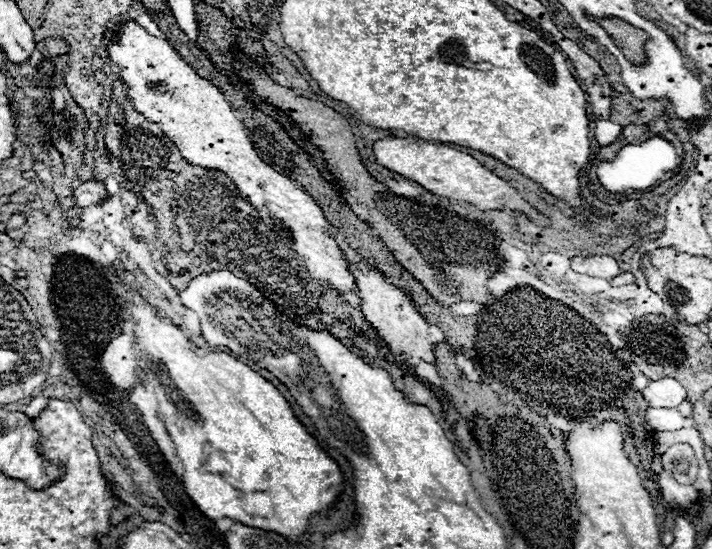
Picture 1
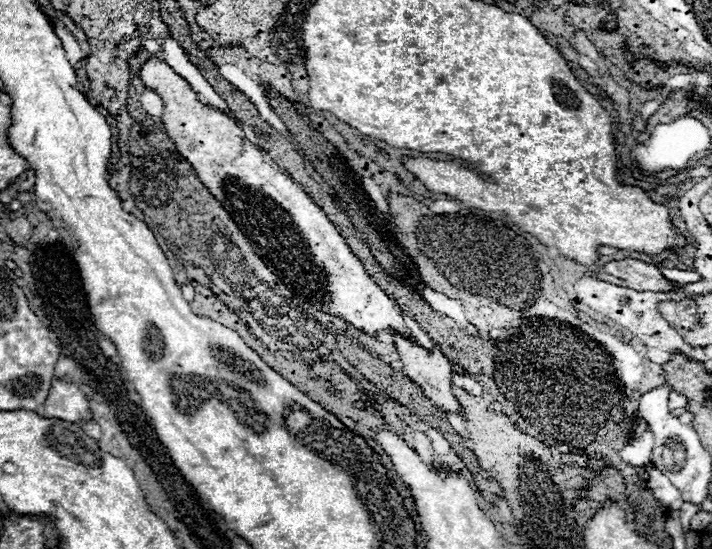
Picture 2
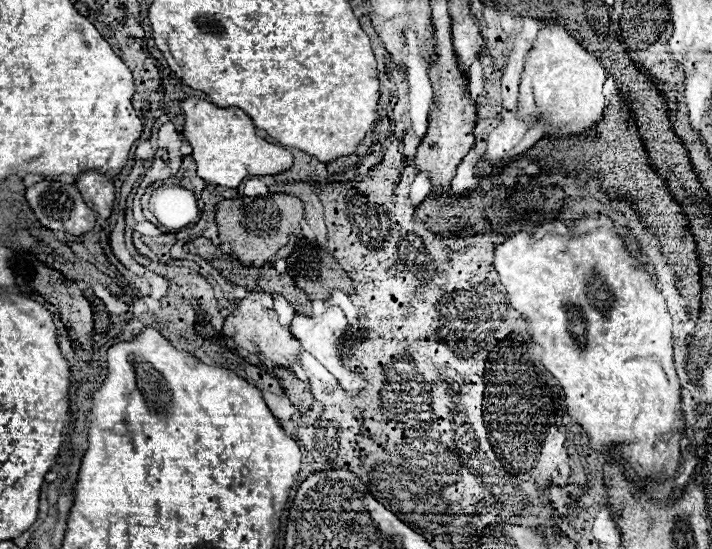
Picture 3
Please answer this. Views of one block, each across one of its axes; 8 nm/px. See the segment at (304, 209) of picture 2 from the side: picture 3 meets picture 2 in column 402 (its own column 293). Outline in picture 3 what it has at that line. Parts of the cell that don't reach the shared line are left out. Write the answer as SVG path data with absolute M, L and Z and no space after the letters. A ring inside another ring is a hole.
M330 306L322 318L318 316L294 316L292 320L292 326L290 326L290 332L294 334L294 338L302 344L302 348L306 352L310 352L316 360L320 360L336 378L338 382L342 384L342 388L350 394L350 396L358 396L364 386L366 386L366 378L362 372L354 372L354 370L348 370L344 364L342 364L342 358L344 358L344 350L342 350L342 344L340 340L346 338L346 332L348 332L348 322L346 322L346 316L344 312L338 308L338 306Z

